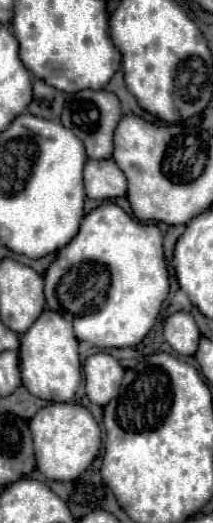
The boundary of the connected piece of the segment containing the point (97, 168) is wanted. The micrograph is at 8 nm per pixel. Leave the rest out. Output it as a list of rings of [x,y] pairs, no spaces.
[[[113,159],[85,163],[85,193],[89,199],[115,199],[127,195],[127,179]]]

